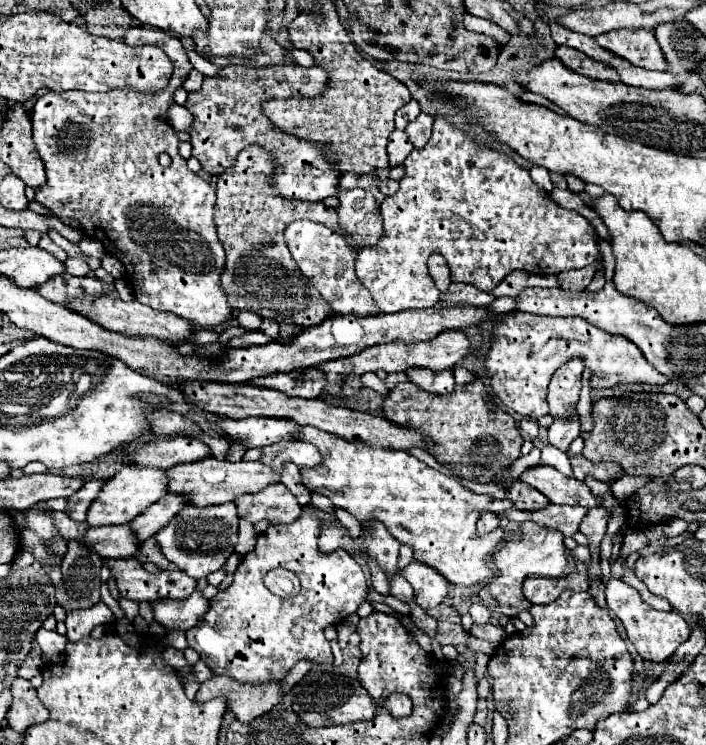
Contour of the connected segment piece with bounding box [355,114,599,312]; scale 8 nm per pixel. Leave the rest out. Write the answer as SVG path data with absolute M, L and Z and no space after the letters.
M443 114L435 116L429 142L419 150L415 148L405 158L403 166L405 176L399 180L399 192L381 202L385 238L379 246L363 250L355 262L359 280L371 290L381 312L399 312L437 304L439 290L427 268L431 254L441 254L447 260L453 282L473 284L479 286L479 290L493 290L513 270L557 274L563 270L583 268L595 262L599 254L597 232L587 218L561 208L531 180L527 168L519 166L503 152L481 146L469 132L457 128Z

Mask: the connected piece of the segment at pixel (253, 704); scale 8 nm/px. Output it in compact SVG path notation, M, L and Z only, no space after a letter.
M215 674L213 678L205 680L195 696L197 702L207 702L211 698L225 696L229 708L235 716L243 722L251 722L253 718L269 712L283 700L283 682L281 680L267 680L261 684L239 682L227 674Z

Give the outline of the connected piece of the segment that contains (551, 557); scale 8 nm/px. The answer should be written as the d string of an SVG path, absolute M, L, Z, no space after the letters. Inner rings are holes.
M531 520L523 522L519 530L523 532L523 536L513 536L501 550L497 550L497 552L493 554L499 574L495 576L495 580L491 580L487 586L483 586L483 588L479 590L479 598L485 602L485 606L487 606L489 610L493 610L493 612L497 612L497 614L503 614L503 616L513 616L513 618L519 614L519 610L529 610L529 606L531 606L531 602L527 602L527 598L523 596L523 590L521 590L521 586L523 586L523 582L527 577L563 576L565 566L567 566L567 554L565 554L565 544L563 544L565 536L563 536L559 530L555 530L555 528L545 528L545 526L541 526L541 524L537 524L537 522L531 522Z

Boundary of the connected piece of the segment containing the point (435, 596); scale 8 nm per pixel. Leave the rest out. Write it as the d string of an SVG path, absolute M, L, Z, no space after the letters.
M413 560L409 566L405 566L403 576L407 578L407 582L411 582L417 604L425 610L439 606L451 586L447 578L443 578L443 574L419 560Z

